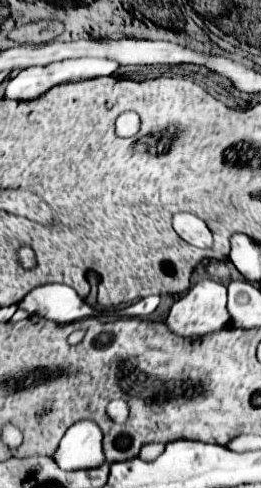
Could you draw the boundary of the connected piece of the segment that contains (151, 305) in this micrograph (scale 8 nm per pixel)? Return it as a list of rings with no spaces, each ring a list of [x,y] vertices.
[[[151,295],[151,297],[145,297],[145,299],[137,301],[135,303],[135,317],[147,317],[147,315],[151,315],[157,309],[159,301],[161,301],[159,295]]]

